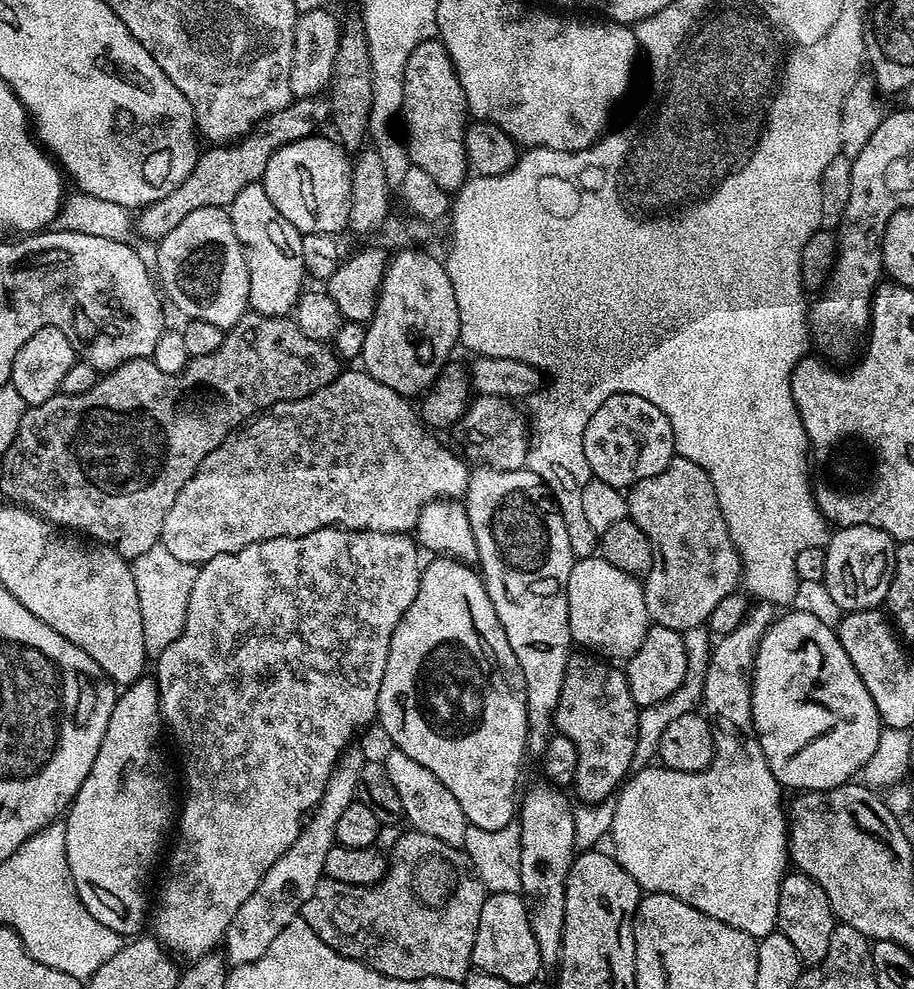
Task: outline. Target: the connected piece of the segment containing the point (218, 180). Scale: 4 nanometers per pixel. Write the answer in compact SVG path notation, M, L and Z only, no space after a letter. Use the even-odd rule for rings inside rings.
M301 96L293 99L292 103L270 114L266 119L256 125L254 131L230 144L209 147L209 152L201 151L196 157L196 165L189 176L166 198L153 204L147 204L138 212L138 232L145 241L159 242L178 226L194 210L203 208L228 208L238 198L241 190L246 186L263 181L266 162L274 158L282 146L290 142L298 142L307 136L317 135L323 124L330 120L330 104L327 99L320 96Z

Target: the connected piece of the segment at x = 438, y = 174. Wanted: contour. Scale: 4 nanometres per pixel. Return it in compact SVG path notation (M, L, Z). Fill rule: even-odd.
M433 38L414 46L414 54L410 54L410 58L406 62L406 78L404 79L403 110L400 119L404 143L406 142L409 163L424 170L440 188L447 192L459 191L470 172L467 150L465 150L467 114L465 91L462 90L462 82L458 82L454 62L443 42L439 38Z

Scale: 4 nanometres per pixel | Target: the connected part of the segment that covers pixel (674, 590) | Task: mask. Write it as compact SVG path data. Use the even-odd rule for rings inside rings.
M677 454L672 457L666 470L654 474L654 478L646 478L635 484L627 497L628 519L642 529L646 538L650 538L650 546L656 556L648 575L642 580L649 621L670 626L670 630L682 633L707 625L714 606L718 606L726 594L737 591L742 584L740 552L730 538L726 518L722 518L718 494L714 494L714 482L710 482L710 474L706 474L698 462L690 462Z

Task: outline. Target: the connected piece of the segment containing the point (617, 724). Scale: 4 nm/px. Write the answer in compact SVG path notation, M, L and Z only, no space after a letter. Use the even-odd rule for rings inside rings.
M592 654L576 655L568 658L562 694L558 694L554 728L559 735L574 742L578 754L575 799L585 804L602 804L623 785L633 769L640 709L634 698L630 698L630 686L623 667Z

